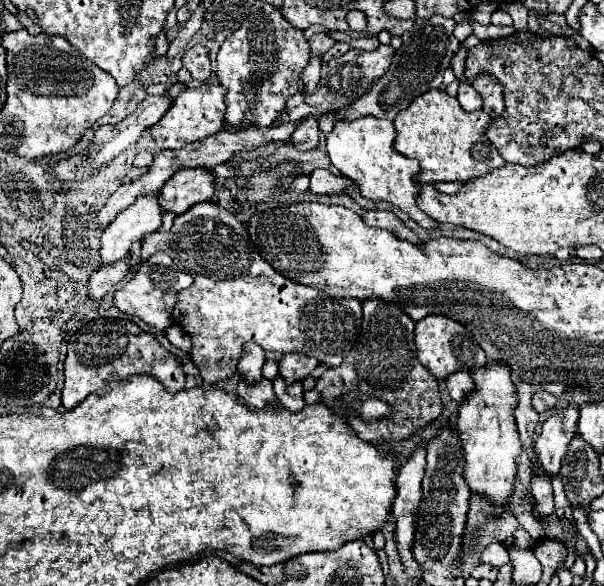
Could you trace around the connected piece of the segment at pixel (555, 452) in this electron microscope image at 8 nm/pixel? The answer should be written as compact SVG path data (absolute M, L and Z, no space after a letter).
M570 405L564 411L552 413L544 427L540 437L536 439L534 451L538 455L538 463L546 477L556 477L562 467L562 457L568 453L568 445L572 437L576 435L578 425L578 407Z

